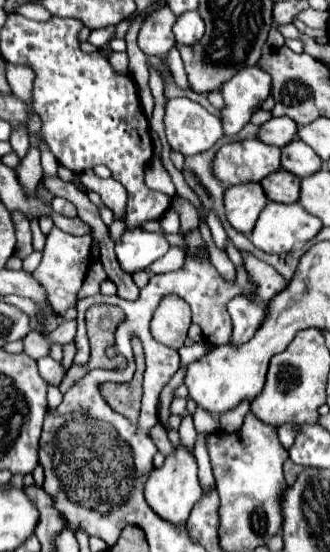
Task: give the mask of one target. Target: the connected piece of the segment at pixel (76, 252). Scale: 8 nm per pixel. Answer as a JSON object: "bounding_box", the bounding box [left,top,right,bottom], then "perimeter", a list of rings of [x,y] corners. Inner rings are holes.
{"bounding_box":[33,226,93,316],"perimeter":[[[53,226],[51,232],[47,234],[43,260],[37,266],[37,270],[33,272],[33,276],[45,286],[49,302],[59,316],[63,316],[79,300],[77,292],[83,286],[83,280],[85,280],[85,274],[89,268],[89,260],[91,260],[91,240],[93,240],[91,236],[71,236],[57,226]]]}

